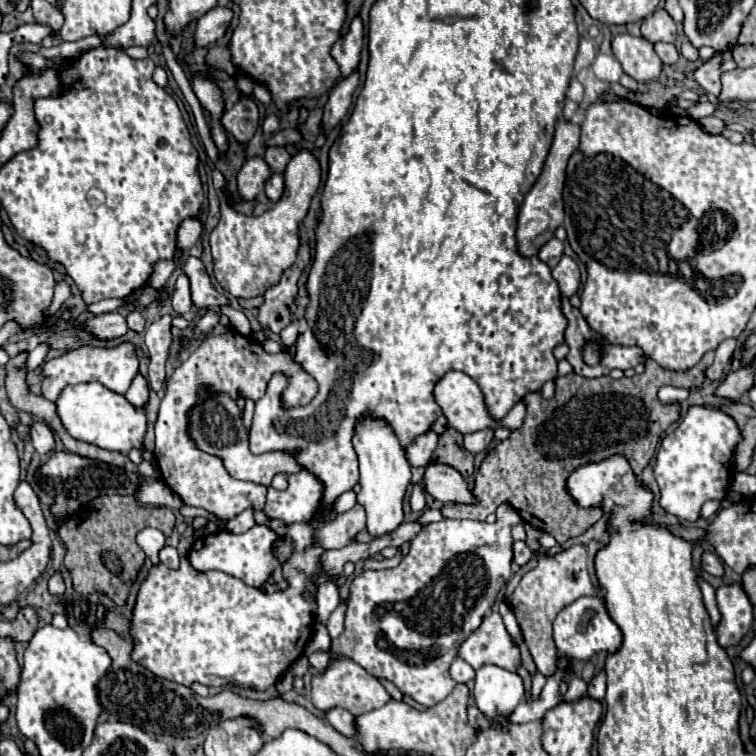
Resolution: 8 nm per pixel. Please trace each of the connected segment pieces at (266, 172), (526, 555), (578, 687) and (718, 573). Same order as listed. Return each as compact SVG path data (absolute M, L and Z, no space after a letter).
M263 157L247 159L237 175L237 185L239 185L241 197L253 199L259 191L263 191L263 185L269 177L271 177L271 169Z
M513 541L513 563L525 565L531 559L531 551L527 549L525 541Z
M571 677L565 701L575 701L575 699L581 699L585 695L587 695L587 683L583 683L579 677Z
M705 553L701 565L703 565L703 571L707 571L707 573L711 573L715 577L723 577L725 575L723 563L721 563L721 559L715 553Z

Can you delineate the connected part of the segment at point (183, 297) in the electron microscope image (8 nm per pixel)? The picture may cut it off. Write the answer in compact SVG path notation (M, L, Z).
M179 275L173 295L171 295L171 305L177 315L185 315L191 309L191 293L189 293L189 279L187 275Z

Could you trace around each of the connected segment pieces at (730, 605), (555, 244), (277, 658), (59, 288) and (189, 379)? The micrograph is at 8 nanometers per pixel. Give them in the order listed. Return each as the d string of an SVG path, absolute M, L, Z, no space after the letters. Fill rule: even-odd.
M739 585L717 589L717 605L721 611L721 623L717 627L719 645L737 645L753 625L753 605Z
M557 237L549 239L549 241L541 247L541 251L539 251L539 259L541 259L545 265L549 265L551 269L559 263L561 257L563 257L563 241L559 241Z
M309 523L289 525L289 537L295 541L295 551L283 565L289 587L271 595L251 591L241 579L223 571L197 571L187 559L181 559L179 569L153 565L139 585L129 619L133 661L185 687L197 681L207 687L239 685L255 691L273 687L305 649L307 639L301 639L301 633L313 629L315 601L303 599L301 593L311 589L309 577L319 571L317 557L323 553L321 547L311 547Z
M61 281L61 283L57 283L55 285L55 297L53 297L53 301L51 301L51 305L49 305L49 309L47 309L47 315L51 315L51 313L55 313L63 303L65 303L65 299L71 295L71 289L69 289L69 285L65 283L65 281Z
M172 328L173 343L169 349L169 360L179 360L179 367L175 373L169 377L165 385L165 397L161 399L159 405L159 415L155 421L155 459L161 471L161 477L165 485L169 485L171 491L175 491L185 505L193 507L203 507L211 515L215 515L221 521L229 521L235 515L243 513L245 509L261 511L265 507L265 495L267 489L263 485L255 485L249 481L237 481L225 473L225 467L221 465L219 457L201 453L193 441L189 441L185 429L187 429L187 411L199 401L199 397L205 395L205 391L223 391L229 393L233 399L237 399L237 393L243 393L245 397L251 397L257 401L263 397L267 381L271 379L273 373L281 371L289 377L289 389L283 393L283 405L285 407L297 407L297 405L307 405L315 393L317 393L317 383L313 377L309 377L301 365L297 365L291 355L287 353L277 353L269 355L263 351L261 343L243 337L235 333L232 329L224 332L217 330L216 334L210 334L201 341L192 340L189 346L182 346L179 337L185 335L185 331Z

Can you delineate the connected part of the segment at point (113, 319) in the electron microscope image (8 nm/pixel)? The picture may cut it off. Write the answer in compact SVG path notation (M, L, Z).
M105 313L105 315L91 317L87 323L87 329L91 329L101 339L111 339L111 337L123 335L129 327L121 313Z

